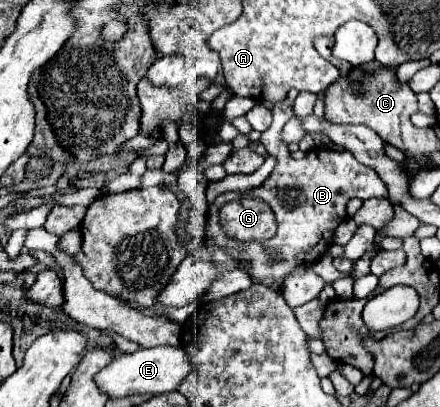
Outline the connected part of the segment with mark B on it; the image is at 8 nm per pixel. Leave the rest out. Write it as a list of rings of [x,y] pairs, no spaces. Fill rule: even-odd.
[[[280,102],[272,106],[272,124],[262,134],[260,142],[266,146],[268,154],[274,156],[276,168],[266,178],[266,182],[248,194],[254,198],[262,198],[270,204],[272,212],[278,220],[278,232],[266,242],[234,242],[228,240],[218,224],[218,208],[224,202],[238,198],[238,192],[224,192],[208,206],[206,220],[206,248],[212,252],[212,260],[222,270],[244,270],[254,284],[272,286],[278,284],[282,288],[284,278],[290,276],[294,268],[300,264],[314,264],[332,248],[334,230],[346,218],[346,204],[350,198],[386,198],[386,184],[374,174],[374,170],[362,166],[348,150],[328,150],[328,148],[312,148],[304,158],[296,160],[288,152],[288,144],[282,140],[284,125],[294,116],[294,108],[288,102]],[[220,250],[220,252],[214,252]],[[276,250],[284,258],[282,262],[270,262],[268,254]],[[252,258],[252,264],[248,262]]]

